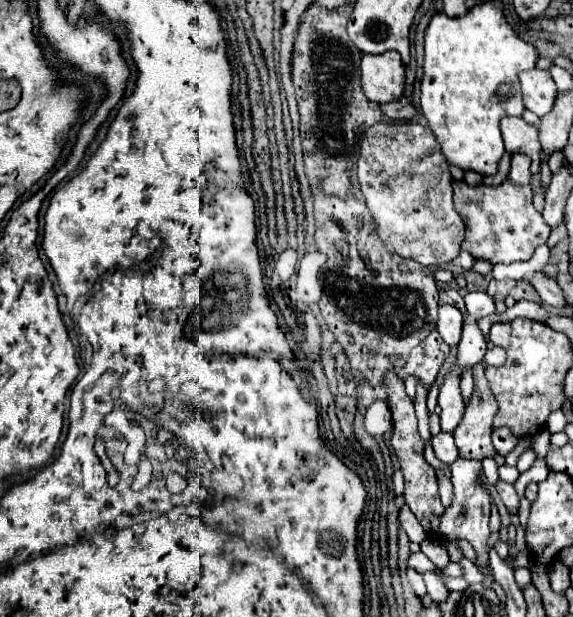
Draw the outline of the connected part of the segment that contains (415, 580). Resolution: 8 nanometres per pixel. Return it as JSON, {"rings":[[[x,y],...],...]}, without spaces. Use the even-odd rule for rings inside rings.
{"rings":[[[407,569],[407,579],[409,579],[409,583],[411,583],[411,587],[415,589],[415,593],[419,595],[419,597],[425,597],[425,581],[423,581],[423,575],[421,573],[417,573],[415,569]]]}

